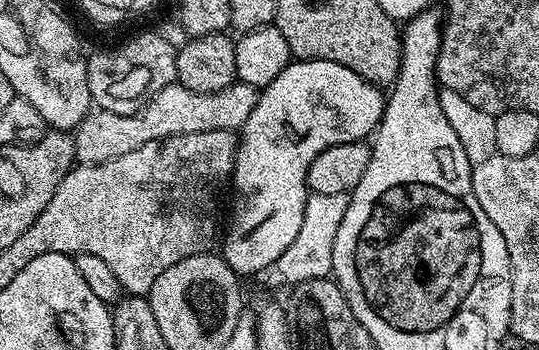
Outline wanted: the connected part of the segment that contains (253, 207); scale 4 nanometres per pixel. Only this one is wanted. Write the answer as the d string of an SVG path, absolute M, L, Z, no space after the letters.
M293 60L288 63L286 68L282 68L282 72L278 72L278 76L274 76L274 80L270 80L268 86L263 87L259 91L256 103L254 104L254 112L250 112L250 116L246 120L246 124L241 126L238 131L238 145L236 148L236 163L232 169L232 177L230 179L230 190L232 194L232 219L228 222L228 231L223 231L222 242L224 238L224 250L222 256L237 276L245 276L244 274L260 274L264 269L275 267L276 262L282 256L282 252L286 252L286 248L290 248L290 244L294 244L298 231L302 229L302 216L304 215L304 204L306 201L306 175L310 164L314 160L314 156L318 156L322 152L326 152L326 148L334 148L334 144L346 144L347 142L365 141L380 125L380 117L384 114L384 104L386 94L379 86L375 86L372 82L366 82L360 79L358 72L354 72L350 68L346 68L342 64L334 64L330 60Z

